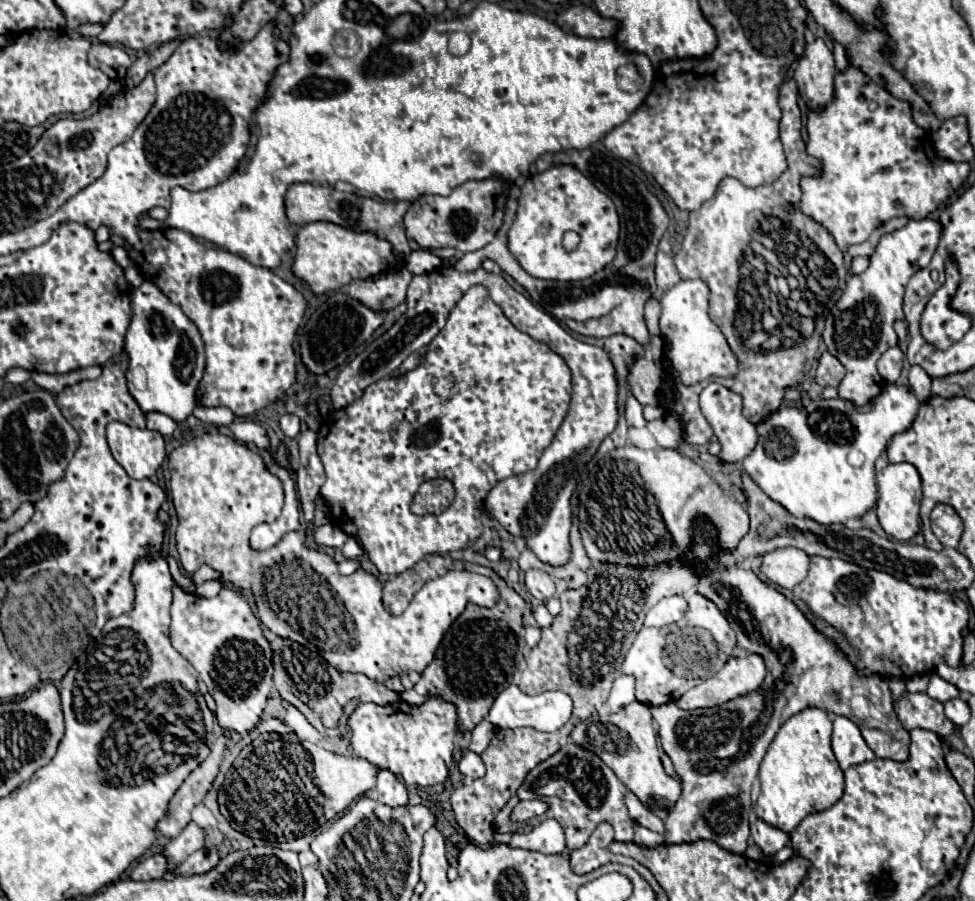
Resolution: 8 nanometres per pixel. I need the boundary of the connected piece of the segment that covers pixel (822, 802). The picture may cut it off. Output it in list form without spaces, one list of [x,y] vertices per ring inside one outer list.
[[[807,707],[799,713],[795,713],[793,717],[789,717],[781,725],[781,729],[777,731],[773,743],[769,745],[769,749],[761,761],[759,781],[761,781],[761,795],[757,799],[757,817],[785,833],[791,833],[801,823],[801,819],[807,817],[809,813],[825,811],[841,799],[843,771],[839,769],[839,763],[831,749],[831,721],[823,709]]]

